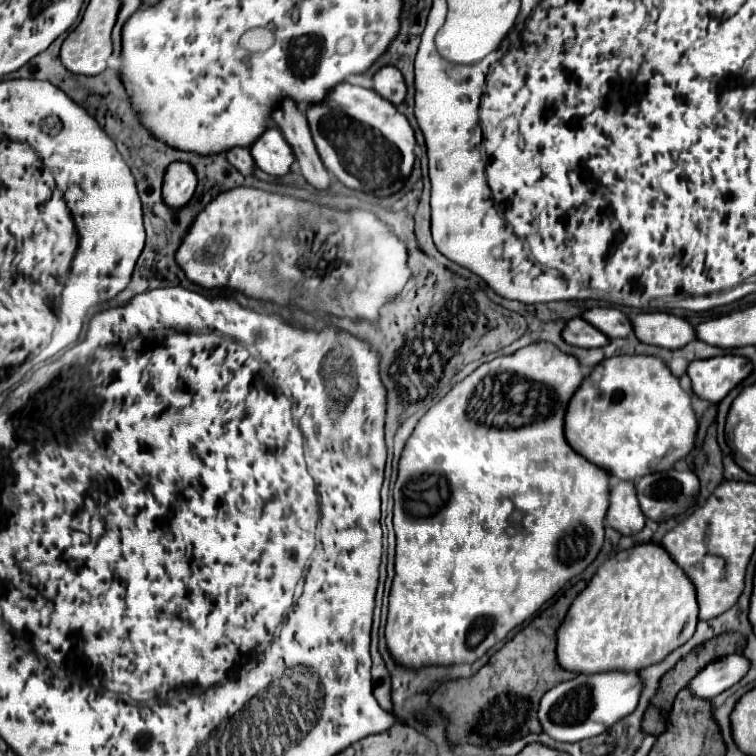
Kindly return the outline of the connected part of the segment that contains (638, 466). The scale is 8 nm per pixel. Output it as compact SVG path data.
M613 356L613 358L607 358L603 360L601 364L597 364L591 374L583 380L581 388L575 392L569 408L567 408L567 414L565 414L565 436L567 436L567 442L581 454L581 456L587 456L589 462L609 470L611 476L617 476L621 480L635 480L635 478L643 478L643 474L651 474L655 470L669 470L677 460L685 458L691 450L693 450L693 444L695 444L695 436L697 436L697 428L699 428L699 420L697 420L697 414L691 406L691 394L685 392L679 384L679 378L669 370L669 366L661 360L661 358L655 358L655 356Z

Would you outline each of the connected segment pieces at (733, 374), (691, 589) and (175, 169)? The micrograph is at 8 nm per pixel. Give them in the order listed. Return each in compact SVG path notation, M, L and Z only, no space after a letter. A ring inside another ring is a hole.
M737 354L695 360L687 368L693 392L709 402L721 402L751 372L751 362Z
M655 542L619 550L599 566L587 588L575 598L557 634L559 664L593 674L607 670L639 672L683 646L699 620L695 586L669 552Z
M171 162L163 180L163 200L171 208L181 208L193 196L197 186L197 176L191 164L187 162Z

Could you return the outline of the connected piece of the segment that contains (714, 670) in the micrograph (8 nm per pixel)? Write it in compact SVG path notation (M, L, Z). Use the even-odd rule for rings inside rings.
M729 654L707 664L689 684L691 692L699 698L715 698L723 690L735 686L751 668L743 654Z

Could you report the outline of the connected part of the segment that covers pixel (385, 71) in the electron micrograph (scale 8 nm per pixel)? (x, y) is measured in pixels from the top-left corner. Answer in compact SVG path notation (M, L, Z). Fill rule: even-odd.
M383 66L373 74L373 90L379 92L389 102L393 102L395 106L399 106L405 100L407 92L403 74L399 74L395 66Z

